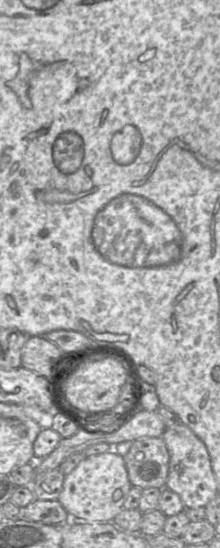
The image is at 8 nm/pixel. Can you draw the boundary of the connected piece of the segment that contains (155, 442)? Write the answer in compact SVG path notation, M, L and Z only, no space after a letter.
M141 437L123 456L132 486L140 489L166 486L170 455L162 437Z

